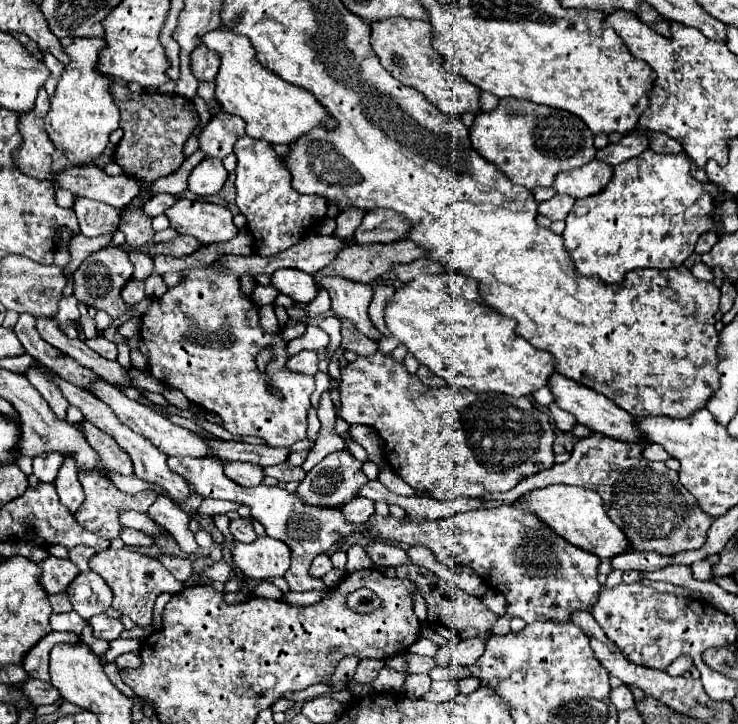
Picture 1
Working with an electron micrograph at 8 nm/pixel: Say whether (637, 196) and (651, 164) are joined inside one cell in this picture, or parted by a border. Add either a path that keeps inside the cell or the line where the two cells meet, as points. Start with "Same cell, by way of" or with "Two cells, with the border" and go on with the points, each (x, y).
Same cell, by way of (647, 182)

